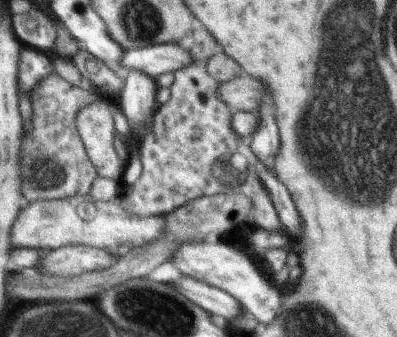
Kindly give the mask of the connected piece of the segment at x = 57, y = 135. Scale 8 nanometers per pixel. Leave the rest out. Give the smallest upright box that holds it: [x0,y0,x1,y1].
[21,72,101,202]

